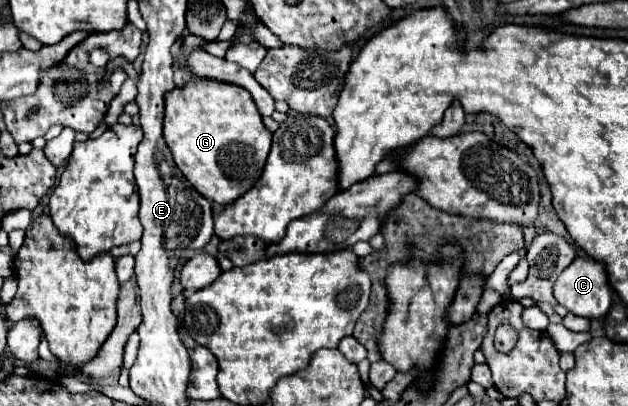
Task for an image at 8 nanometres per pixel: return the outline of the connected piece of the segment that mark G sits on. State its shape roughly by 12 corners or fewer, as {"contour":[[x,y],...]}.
{"contour":[[188,76],[164,140],[204,198],[258,182],[272,132],[244,88]]}

